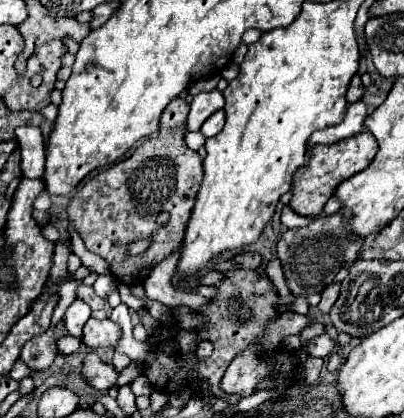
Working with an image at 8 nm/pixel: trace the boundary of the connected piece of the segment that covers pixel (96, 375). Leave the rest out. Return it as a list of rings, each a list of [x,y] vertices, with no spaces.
[[[89,352],[89,354],[85,356],[81,376],[83,376],[85,382],[91,384],[95,390],[109,390],[109,388],[115,384],[115,380],[117,380],[119,374],[113,370],[111,364],[103,364],[101,358],[99,358],[95,352]]]

